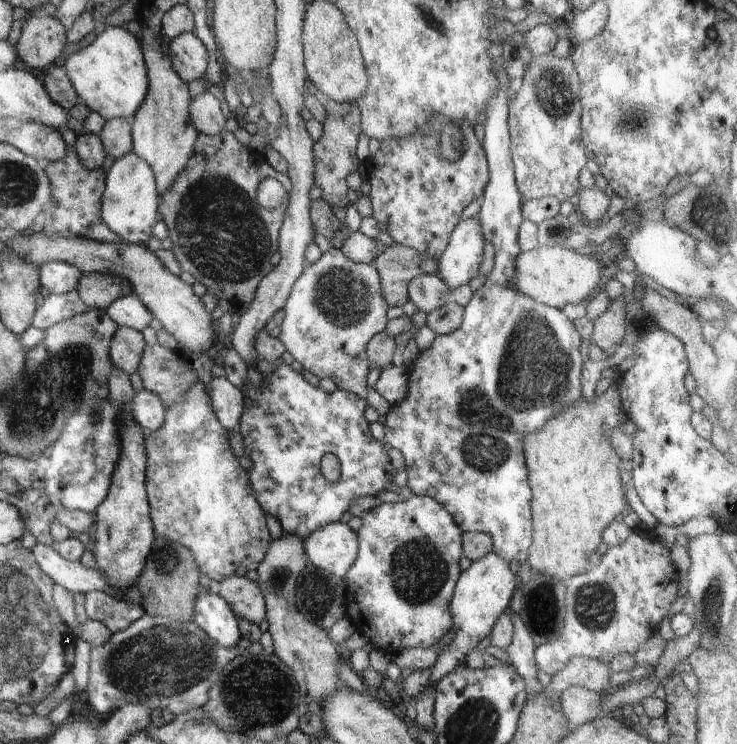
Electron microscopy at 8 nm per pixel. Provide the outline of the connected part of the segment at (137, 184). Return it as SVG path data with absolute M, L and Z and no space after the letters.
M130 151L124 158L115 160L106 174L100 205L102 222L124 242L146 243L153 236L159 207L154 170L150 168L148 162L144 162L142 158L138 158L133 151Z

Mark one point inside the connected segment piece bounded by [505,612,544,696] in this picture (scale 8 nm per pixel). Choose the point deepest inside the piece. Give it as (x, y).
(521, 649)

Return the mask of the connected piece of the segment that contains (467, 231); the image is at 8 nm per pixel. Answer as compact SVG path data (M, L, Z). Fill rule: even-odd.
M479 216L460 220L450 235L448 246L438 258L438 274L450 291L468 284L479 274L486 238Z

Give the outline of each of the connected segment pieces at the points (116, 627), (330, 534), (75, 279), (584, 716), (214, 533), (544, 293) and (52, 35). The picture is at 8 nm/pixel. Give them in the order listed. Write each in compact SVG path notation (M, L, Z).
M102 591L85 594L84 610L90 620L102 622L111 633L126 630L145 613L141 603L118 600Z
M340 521L310 532L303 540L303 547L308 562L344 578L356 560L359 542L357 533Z
M54 260L41 265L40 286L51 294L64 294L77 288L81 276L80 268L74 264Z
M582 687L566 688L560 696L560 704L562 714L566 716L571 728L584 726L596 720L602 711L603 697L604 694Z
M198 381L188 390L184 402L165 408L164 424L158 430L151 430L144 439L148 460L145 478L155 536L182 544L194 556L201 574L217 585L229 576L246 577L248 572L256 570L272 540L266 527L266 514L254 498L247 470L244 472L239 459L234 458L230 433L218 422L210 403L208 387Z
M563 243L553 246L538 244L534 250L521 252L514 272L514 288L540 304L562 309L568 304L585 303L596 290L602 274L610 270L598 257L586 258L578 251L567 249Z
M42 10L35 11L29 20L24 21L18 43L15 44L17 56L26 66L46 72L61 62L64 50L68 46L66 31L56 17L51 17Z

